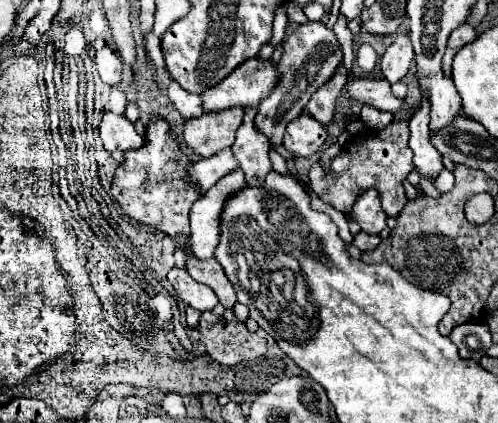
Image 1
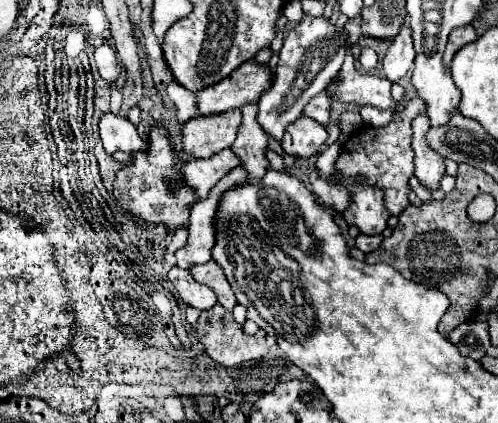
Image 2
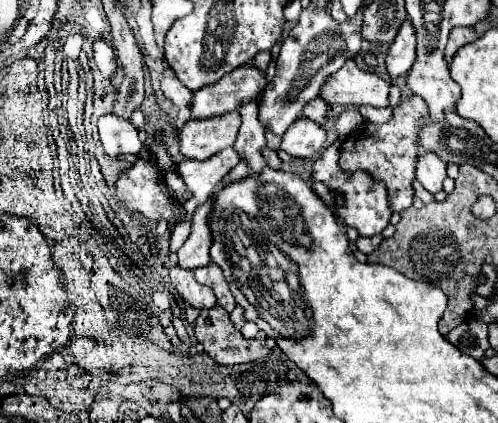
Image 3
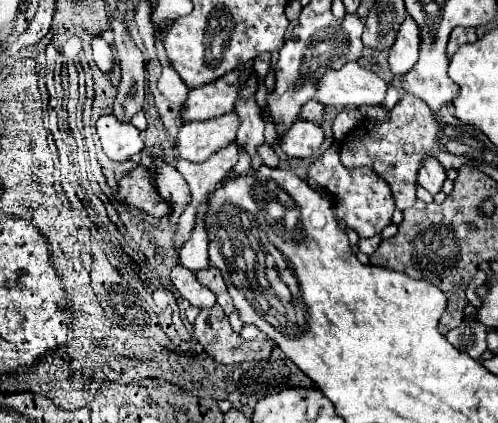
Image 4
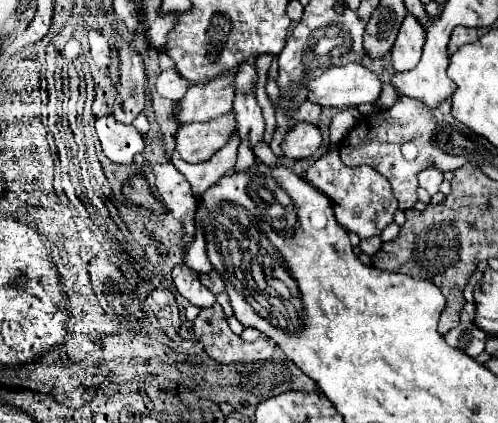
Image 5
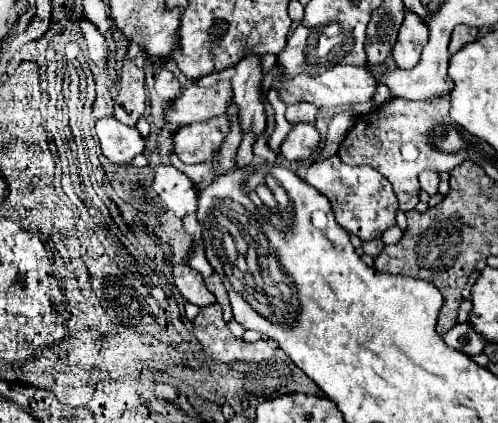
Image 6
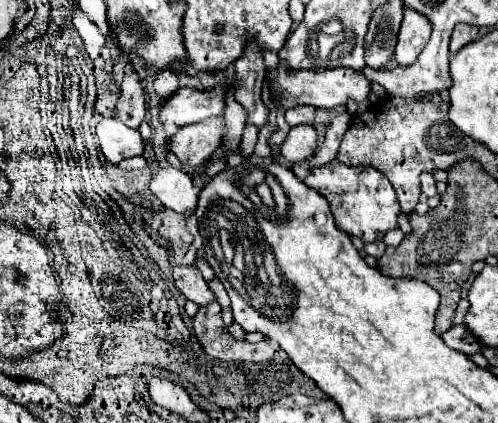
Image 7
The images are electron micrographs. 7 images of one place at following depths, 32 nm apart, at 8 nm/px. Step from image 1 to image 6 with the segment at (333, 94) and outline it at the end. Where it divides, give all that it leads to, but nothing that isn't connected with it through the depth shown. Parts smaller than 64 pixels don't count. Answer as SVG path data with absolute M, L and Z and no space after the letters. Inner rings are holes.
M294 104L286 108L286 120L290 124L298 124L298 122L310 122L314 124L318 114L318 108L312 104Z

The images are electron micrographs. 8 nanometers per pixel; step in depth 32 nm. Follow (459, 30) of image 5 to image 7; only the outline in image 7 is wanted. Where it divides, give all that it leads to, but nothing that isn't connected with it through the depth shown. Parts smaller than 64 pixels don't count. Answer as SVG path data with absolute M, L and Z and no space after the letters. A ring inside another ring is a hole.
M456 24L454 32L452 32L452 40L450 40L450 52L456 54L462 46L474 42L478 38L480 28L478 26L470 26L470 24Z

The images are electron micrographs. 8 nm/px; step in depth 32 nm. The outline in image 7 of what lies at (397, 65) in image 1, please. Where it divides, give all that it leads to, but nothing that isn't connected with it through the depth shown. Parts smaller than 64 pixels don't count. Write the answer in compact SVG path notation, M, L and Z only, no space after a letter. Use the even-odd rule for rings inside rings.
M406 8L404 20L402 20L402 26L400 26L400 34L398 34L396 52L394 52L396 62L402 64L402 66L416 62L418 54L428 44L430 34L432 34L430 20L424 14L420 14L412 8Z

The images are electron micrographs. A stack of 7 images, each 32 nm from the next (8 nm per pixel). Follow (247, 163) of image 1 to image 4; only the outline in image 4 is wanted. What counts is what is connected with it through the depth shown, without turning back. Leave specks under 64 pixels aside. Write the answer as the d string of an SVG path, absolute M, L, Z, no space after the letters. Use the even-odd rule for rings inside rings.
M254 96L250 98L238 98L234 102L234 112L238 114L240 128L238 128L238 146L248 148L252 152L252 162L254 168L262 166L262 160L256 152L260 144L264 144L264 120L262 120L262 110L256 104Z

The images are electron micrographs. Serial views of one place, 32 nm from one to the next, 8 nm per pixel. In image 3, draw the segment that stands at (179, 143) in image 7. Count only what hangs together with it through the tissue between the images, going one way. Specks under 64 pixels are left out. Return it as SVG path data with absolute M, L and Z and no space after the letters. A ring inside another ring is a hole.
M228 112L212 120L188 120L180 130L180 152L190 160L208 160L212 154L234 144L240 114Z

